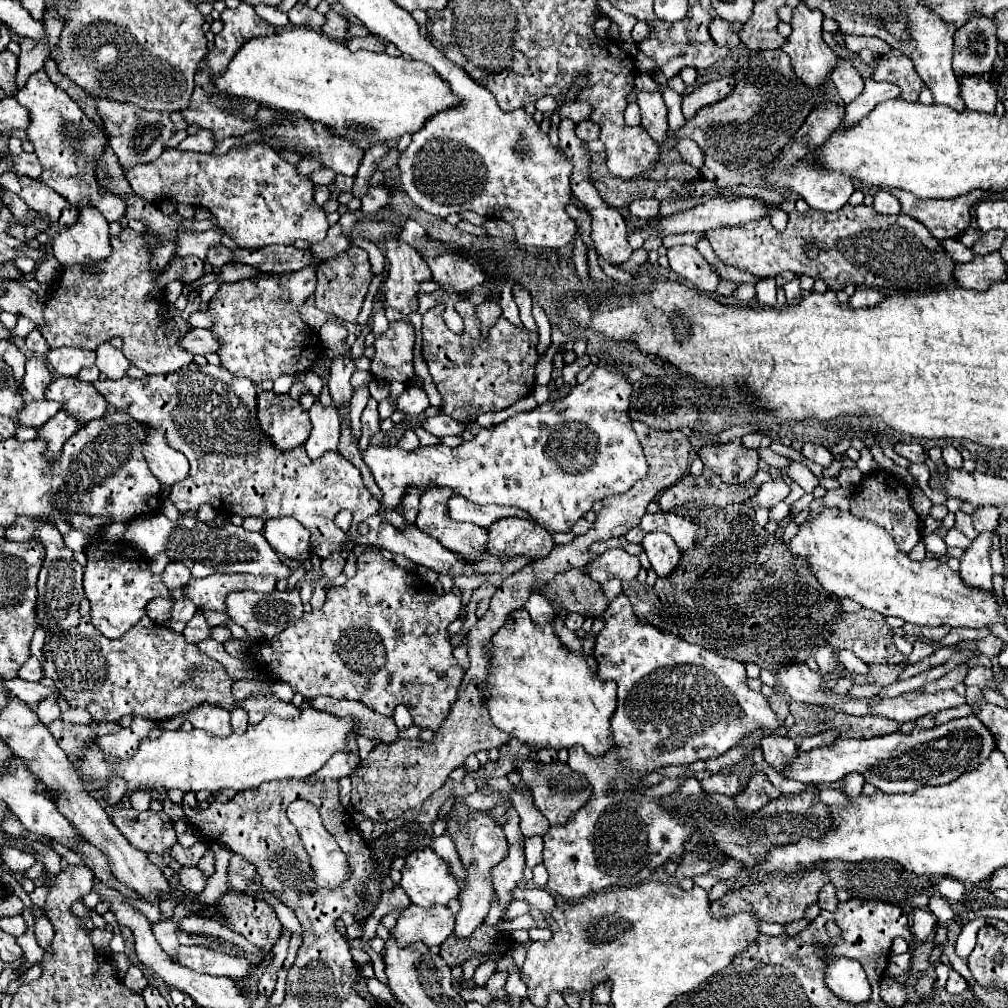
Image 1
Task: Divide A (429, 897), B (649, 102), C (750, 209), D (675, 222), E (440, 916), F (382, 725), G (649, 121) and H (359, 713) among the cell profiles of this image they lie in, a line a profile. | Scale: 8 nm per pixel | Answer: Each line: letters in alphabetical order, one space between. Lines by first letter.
A
B G
C D
E
F H

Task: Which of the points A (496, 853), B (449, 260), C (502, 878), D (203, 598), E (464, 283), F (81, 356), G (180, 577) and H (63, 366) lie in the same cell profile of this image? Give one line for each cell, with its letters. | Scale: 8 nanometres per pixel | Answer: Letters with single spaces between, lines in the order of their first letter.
A
B E
C
D
F H
G

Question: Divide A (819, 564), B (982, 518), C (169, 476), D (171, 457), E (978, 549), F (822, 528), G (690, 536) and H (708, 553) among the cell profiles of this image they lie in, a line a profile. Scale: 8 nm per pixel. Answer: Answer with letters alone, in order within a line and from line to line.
A F
B
C D
E
G
H

